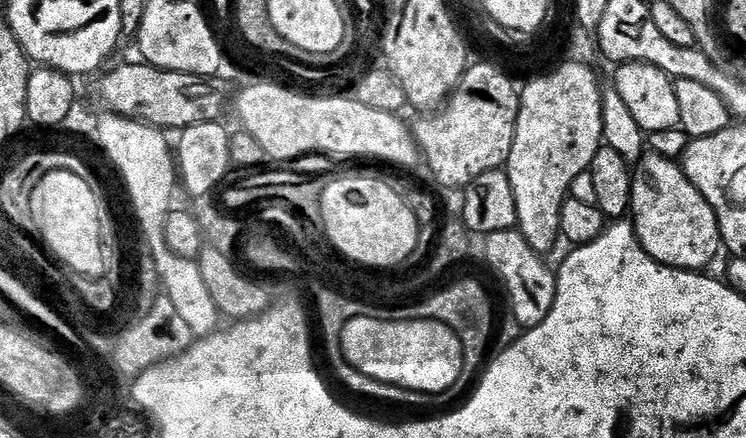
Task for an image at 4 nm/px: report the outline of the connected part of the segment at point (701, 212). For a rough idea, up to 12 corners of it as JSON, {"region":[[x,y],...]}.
{"region":[[644,154],[630,222],[650,258],[704,270],[720,223],[675,160]]}

